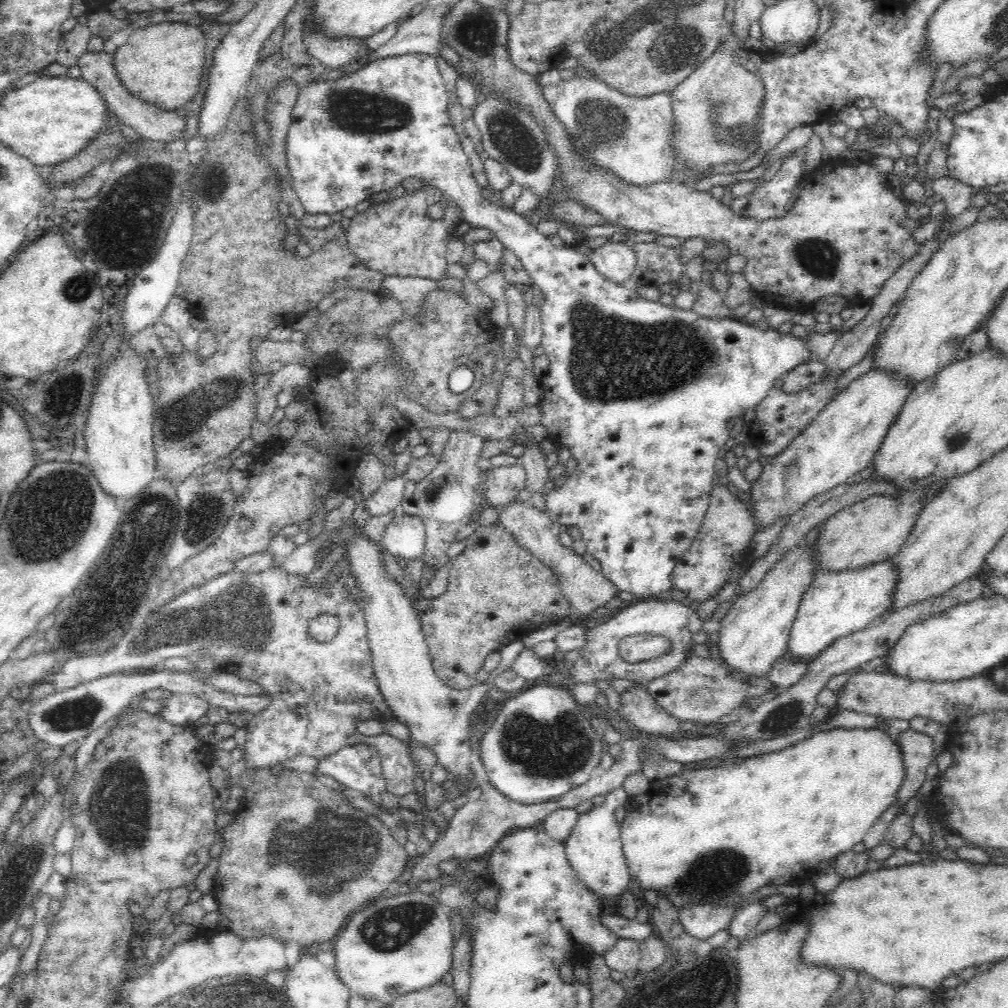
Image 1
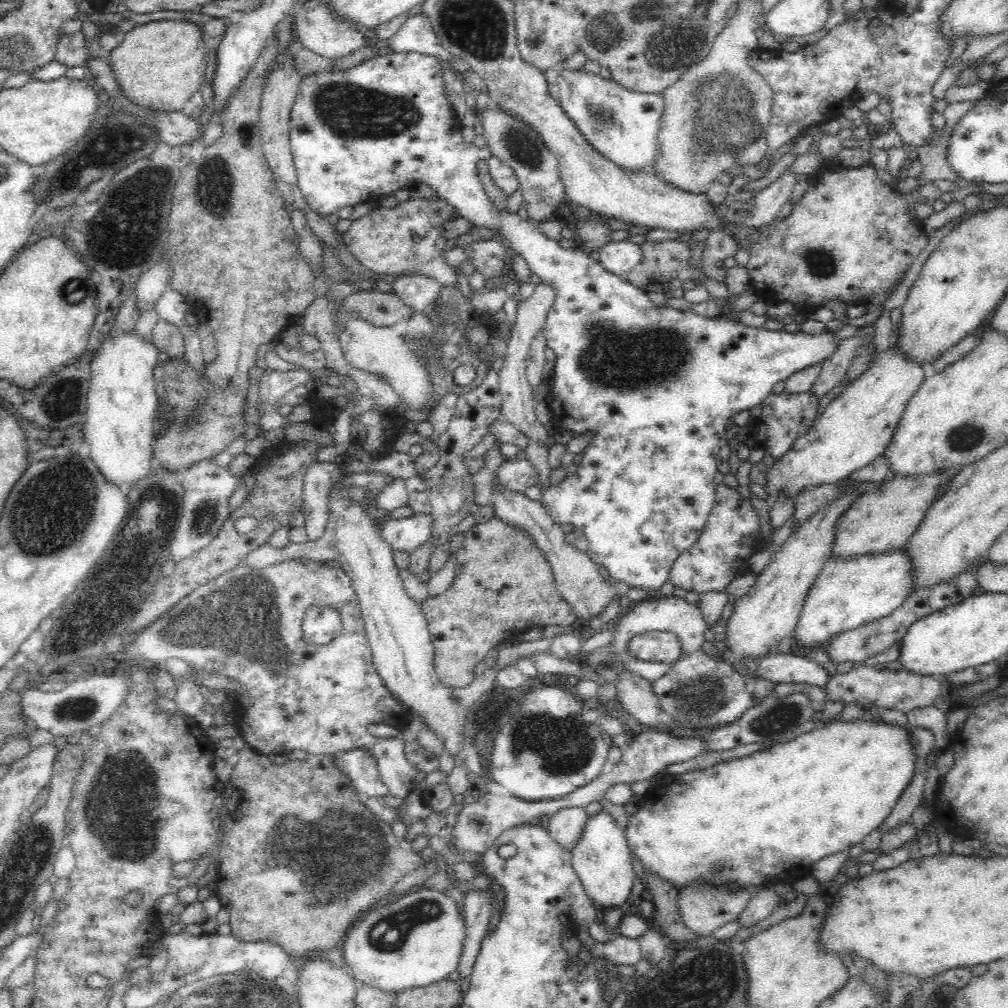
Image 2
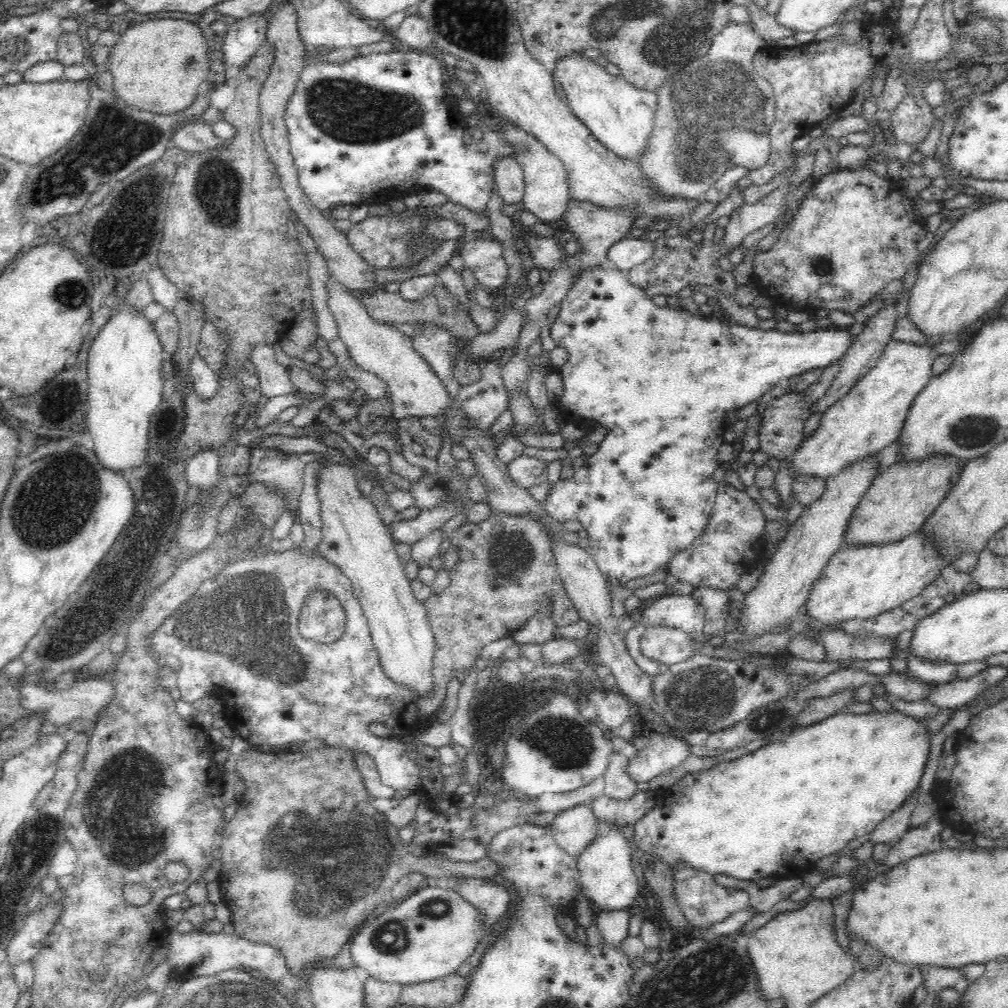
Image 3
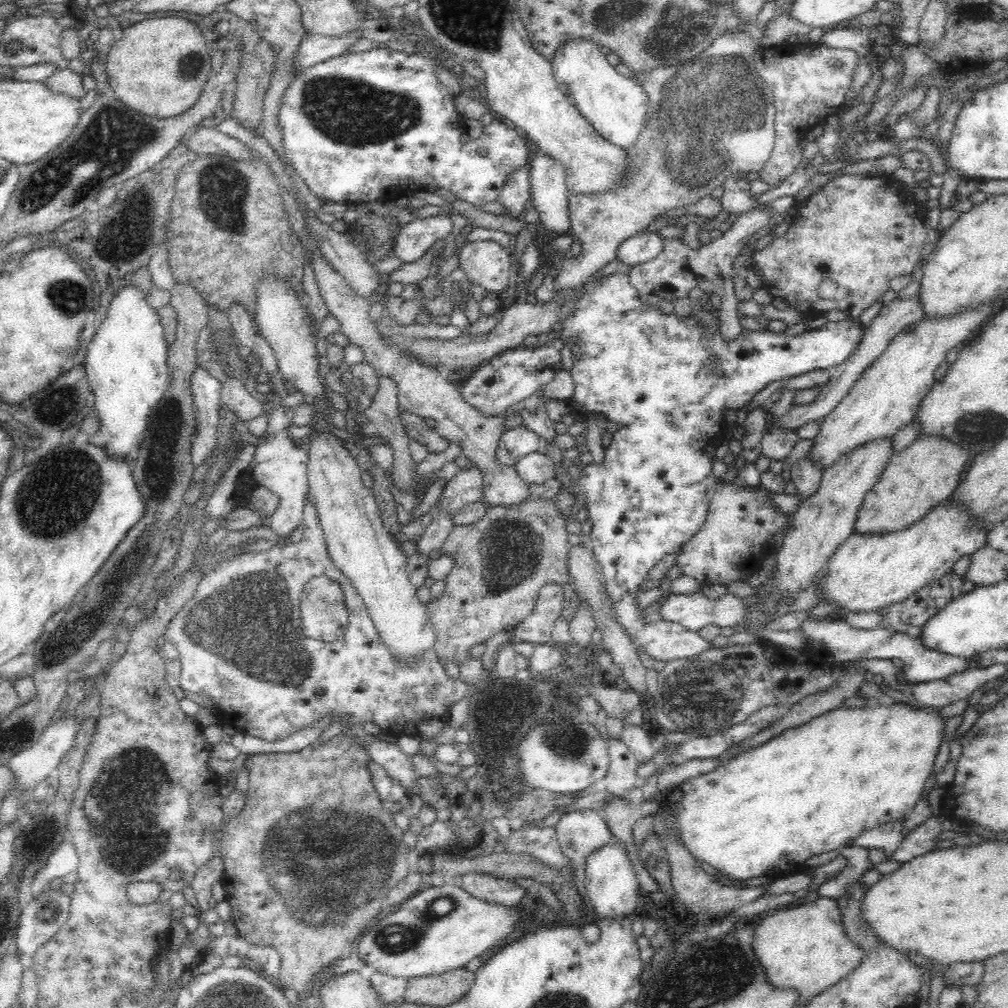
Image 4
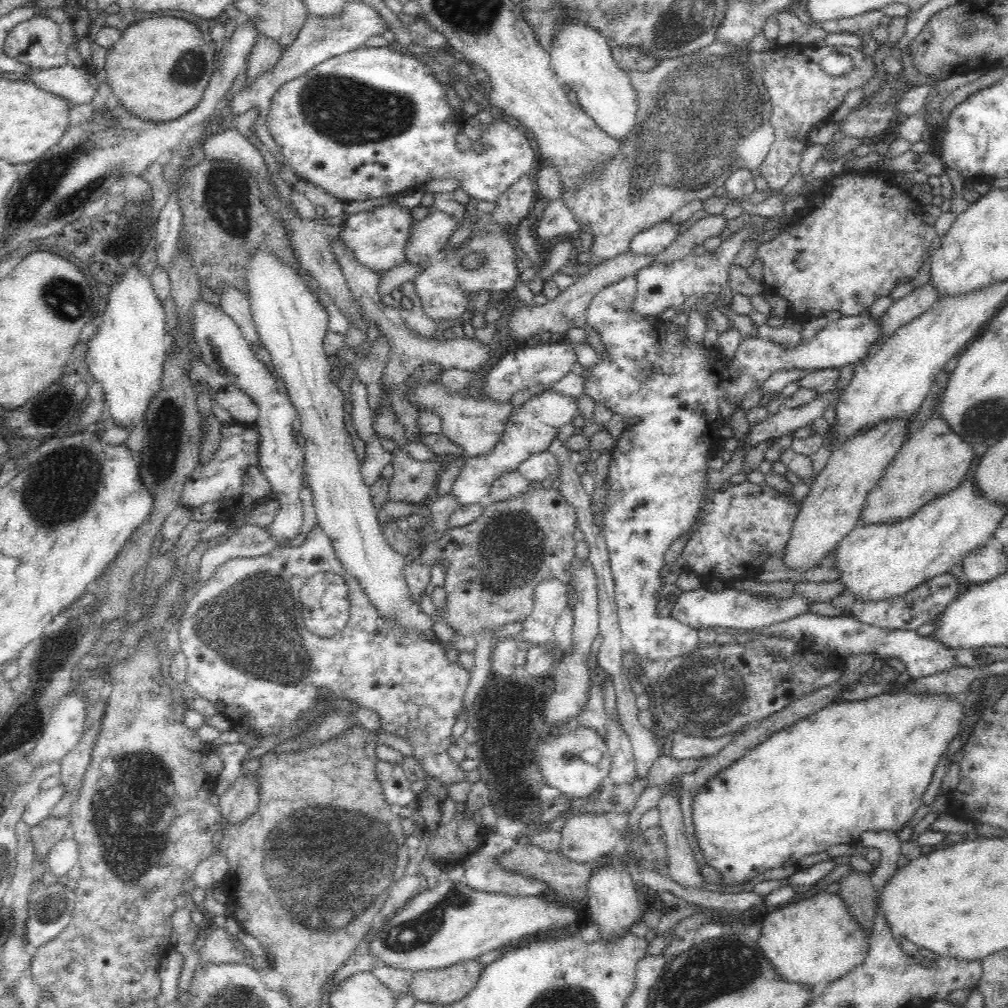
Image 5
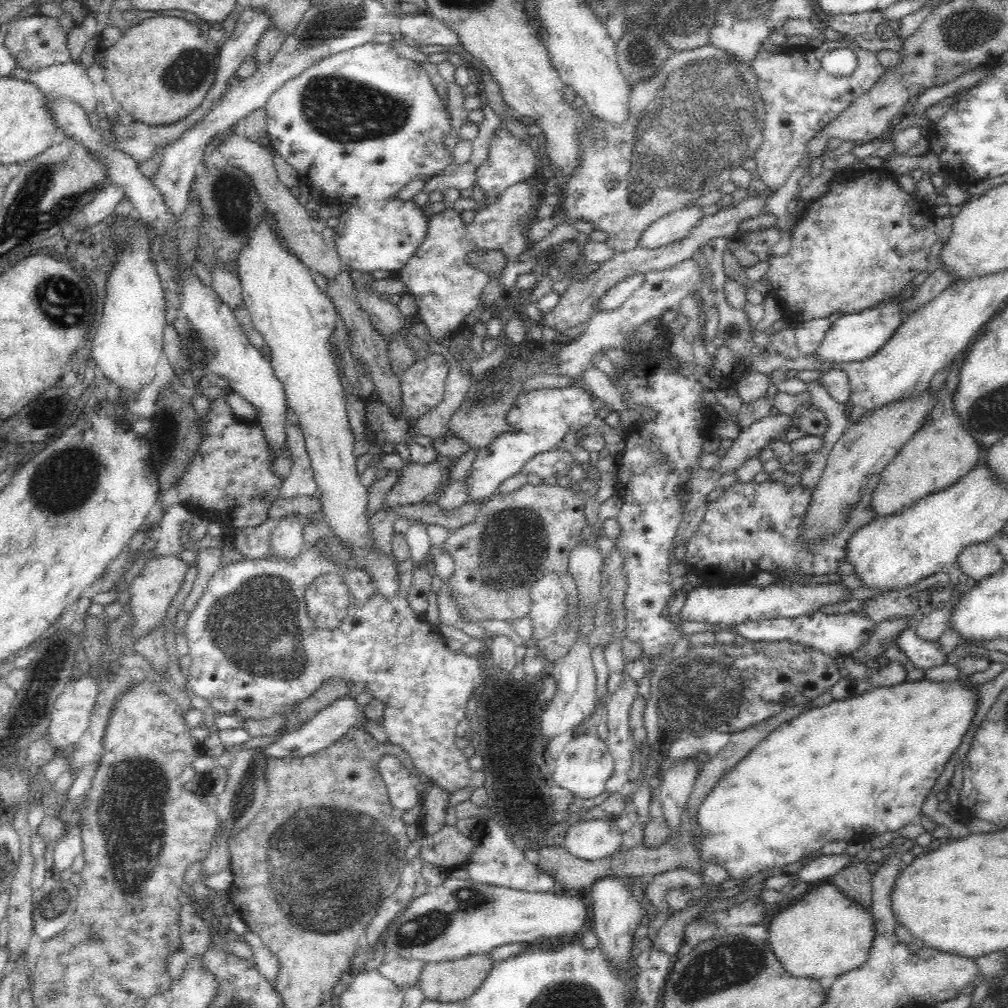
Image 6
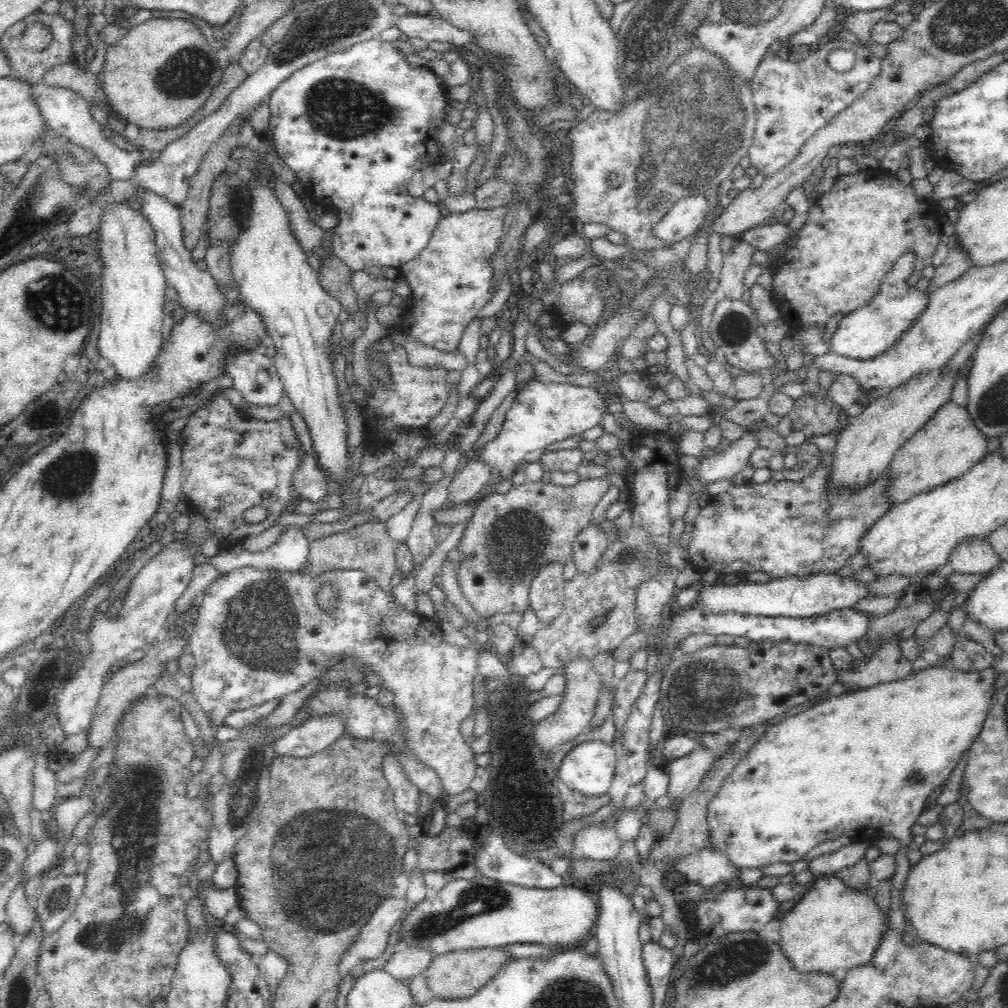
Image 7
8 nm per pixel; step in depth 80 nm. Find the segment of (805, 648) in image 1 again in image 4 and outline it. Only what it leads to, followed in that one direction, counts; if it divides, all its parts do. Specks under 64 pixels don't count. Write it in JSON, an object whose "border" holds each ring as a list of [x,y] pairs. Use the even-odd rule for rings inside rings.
{"border":[[[945,501],[935,506],[919,523],[913,524],[902,532],[884,534],[884,536],[851,535],[832,554],[827,563],[828,569],[824,570],[824,576],[817,580],[814,586],[817,588],[817,594],[821,594],[820,604],[835,606],[839,610],[844,609],[849,614],[876,612],[911,598],[920,589],[926,588],[927,584],[953,571],[954,564],[961,556],[973,554],[985,547],[986,540],[987,532],[984,529],[974,529],[970,525],[964,505]]]}

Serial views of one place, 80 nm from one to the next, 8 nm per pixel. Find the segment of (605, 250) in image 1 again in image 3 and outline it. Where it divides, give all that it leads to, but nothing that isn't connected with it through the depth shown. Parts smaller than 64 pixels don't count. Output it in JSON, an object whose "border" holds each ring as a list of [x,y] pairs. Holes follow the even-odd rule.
{"border":[[[622,238],[614,242],[608,252],[606,260],[614,264],[619,271],[627,272],[631,268],[642,264],[646,258],[650,258],[654,250],[654,243],[639,238]]]}

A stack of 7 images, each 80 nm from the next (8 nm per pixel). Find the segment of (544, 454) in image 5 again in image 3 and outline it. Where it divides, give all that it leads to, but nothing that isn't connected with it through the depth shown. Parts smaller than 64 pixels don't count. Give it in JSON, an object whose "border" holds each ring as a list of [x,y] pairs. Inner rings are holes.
{"border":[[[520,455],[508,462],[506,469],[508,477],[525,489],[546,481],[546,462],[536,457]]]}

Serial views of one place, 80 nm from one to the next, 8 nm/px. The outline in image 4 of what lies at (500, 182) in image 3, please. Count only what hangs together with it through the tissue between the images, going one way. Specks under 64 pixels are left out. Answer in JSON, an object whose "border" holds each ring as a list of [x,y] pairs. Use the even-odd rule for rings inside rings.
{"border":[[[524,164],[508,172],[504,178],[502,191],[496,201],[504,206],[510,217],[521,218],[529,207],[531,191],[528,170],[528,164]]]}

